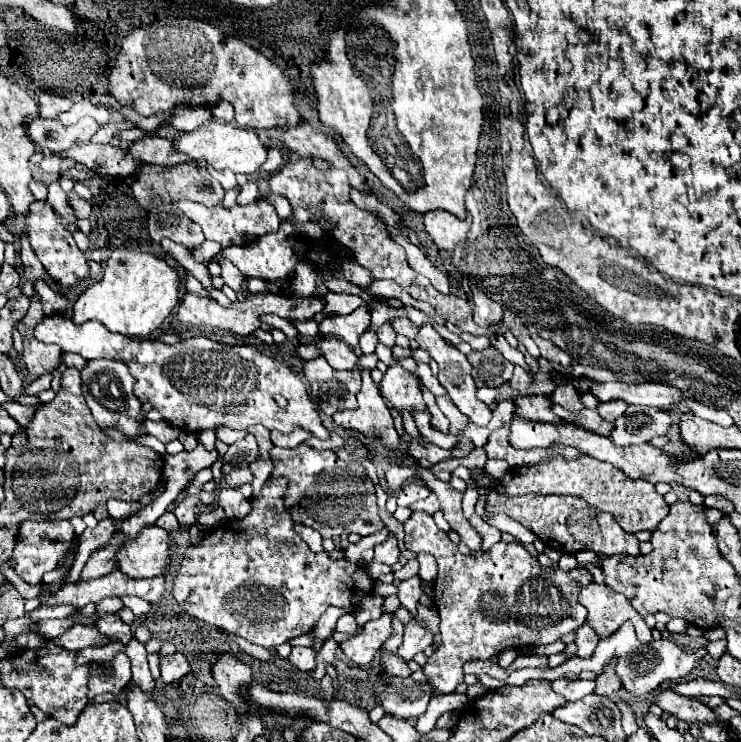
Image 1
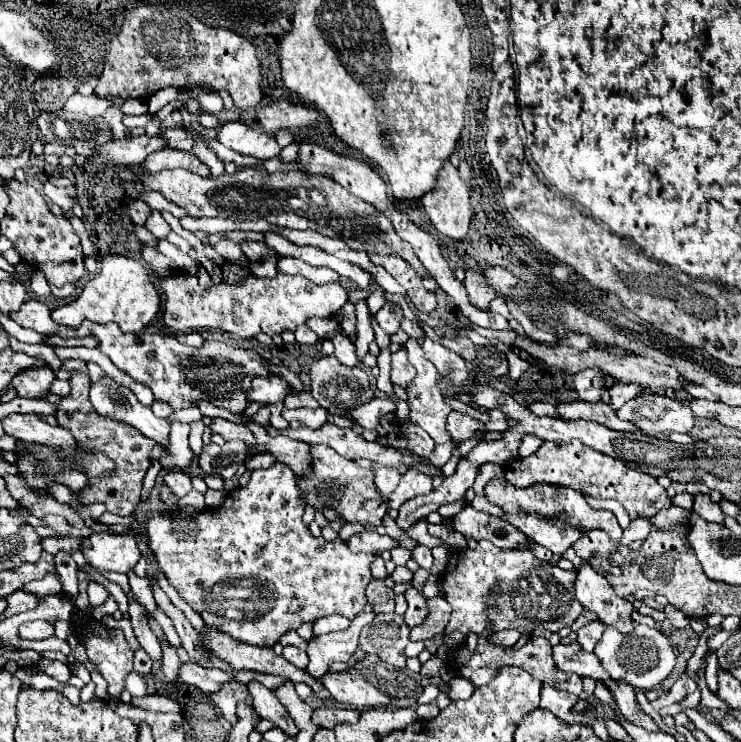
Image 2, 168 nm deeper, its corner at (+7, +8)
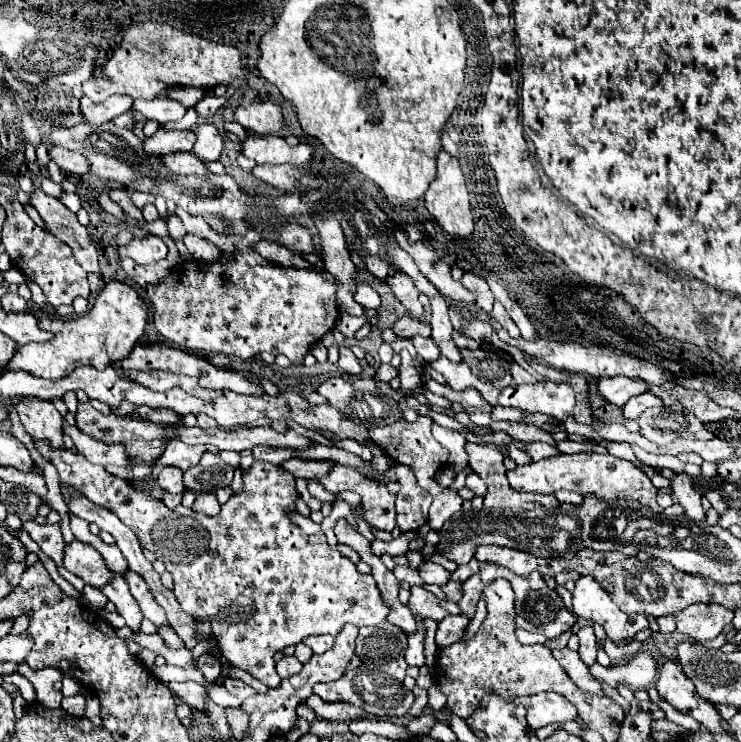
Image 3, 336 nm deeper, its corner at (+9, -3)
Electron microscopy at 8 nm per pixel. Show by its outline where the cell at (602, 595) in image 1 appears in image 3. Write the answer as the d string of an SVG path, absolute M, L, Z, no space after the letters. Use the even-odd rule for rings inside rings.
M588 575L576 581L572 607L578 617L600 623L614 643L628 643L636 633L648 629L648 619L644 615L626 615L620 611L610 595Z

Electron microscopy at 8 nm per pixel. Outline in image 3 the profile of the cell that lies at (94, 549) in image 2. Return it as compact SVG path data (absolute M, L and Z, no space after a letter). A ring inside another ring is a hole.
M76 539L64 549L64 567L98 589L104 587L104 583L110 583L114 575L114 571L92 545Z

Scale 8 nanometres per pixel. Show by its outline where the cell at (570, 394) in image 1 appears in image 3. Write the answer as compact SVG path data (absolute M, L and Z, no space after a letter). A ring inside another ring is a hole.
M600 377L596 381L596 387L598 387L600 395L616 407L622 407L630 397L640 395L648 389L648 385L644 381L630 379L630 377Z

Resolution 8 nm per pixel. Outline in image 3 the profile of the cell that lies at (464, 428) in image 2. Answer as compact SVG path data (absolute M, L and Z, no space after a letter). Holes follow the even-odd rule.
M466 443L464 445L468 453L468 465L476 475L484 479L488 485L484 507L486 509L514 509L514 511L530 511L530 509L556 509L560 501L554 495L540 495L540 493L516 493L506 479L506 467L504 467L504 455L494 445L478 445L478 443Z

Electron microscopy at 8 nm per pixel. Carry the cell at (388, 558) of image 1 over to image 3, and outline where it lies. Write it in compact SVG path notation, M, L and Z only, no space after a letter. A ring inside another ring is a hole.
M34 439L34 447L36 447L36 451L38 451L46 461L50 461L50 463L58 469L60 481L76 487L78 491L82 491L82 493L84 493L90 501L94 501L96 505L102 505L102 507L114 511L114 513L120 517L120 521L126 523L126 525L136 533L140 545L142 545L144 549L152 551L152 553L156 555L156 559L160 559L160 561L166 565L166 571L172 573L172 577L174 577L174 595L176 595L176 599L180 601L182 611L188 613L188 615L192 615L192 617L198 619L198 621L208 621L208 623L212 625L212 633L214 633L214 637L218 639L218 643L220 643L226 659L228 659L234 667L240 667L240 669L248 671L252 677L260 679L260 681L266 683L268 687L278 687L278 685L280 685L280 677L278 677L278 673L276 673L276 663L274 663L274 659L272 659L274 653L284 651L288 645L296 645L296 643L304 641L308 635L338 635L346 623L352 623L352 625L356 625L356 627L378 625L378 623L382 623L382 621L386 619L386 615L388 615L388 607L382 603L380 591L378 591L376 581L374 581L372 575L362 575L362 573L358 573L356 565L354 565L350 559L346 559L344 555L340 555L336 549L330 549L328 543L326 543L326 539L324 539L324 533L306 535L306 533L290 519L290 513L296 511L296 499L300 497L298 491L296 491L296 479L294 479L294 475L282 471L280 467L276 467L276 465L272 465L272 463L254 461L252 469L248 469L248 471L242 473L242 477L244 477L244 489L242 489L242 493L240 493L240 495L232 495L232 497L222 505L222 511L220 511L216 517L208 517L208 515L204 515L204 513L196 513L196 511L186 509L186 507L182 507L182 505L178 505L176 509L168 509L162 501L156 501L156 499L152 499L152 497L148 497L144 491L132 487L126 479L120 479L120 477L108 473L102 465L90 463L90 461L88 461L82 453L78 453L78 451L70 451L70 449L66 449L66 447L60 447L60 451L52 451L50 447L44 447L44 443L36 443L36 439Z

